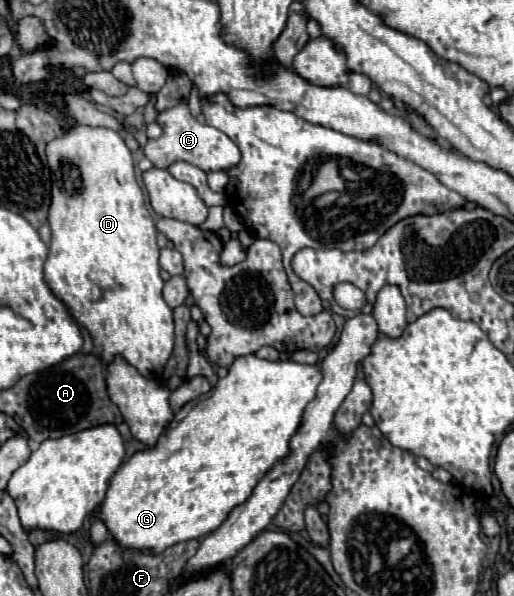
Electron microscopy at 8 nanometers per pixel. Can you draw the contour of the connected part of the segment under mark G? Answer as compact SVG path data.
M257 355L237 357L233 361L233 365L229 367L229 373L223 379L217 381L217 385L213 387L213 393L209 391L209 393L189 401L179 413L175 413L175 419L165 429L165 433L159 437L159 441L153 449L135 453L127 463L123 463L115 471L115 477L111 477L105 501L101 503L101 509L99 509L99 517L105 521L107 529L113 533L115 541L119 541L119 545L127 545L129 549L141 549L143 553L161 553L163 549L167 549L175 543L183 543L183 541L189 541L189 539L203 539L205 535L217 531L221 527L221 523L227 519L227 515L231 513L231 509L241 505L243 501L247 501L251 491L255 489L255 485L273 469L273 465L283 461L291 453L291 437L299 431L303 411L315 399L315 393L317 393L317 387L321 383L321 379L323 379L323 375L321 375L321 369L317 365L303 365L303 363L297 363L297 361L291 361L291 359L267 361L267 359L259 359Z

